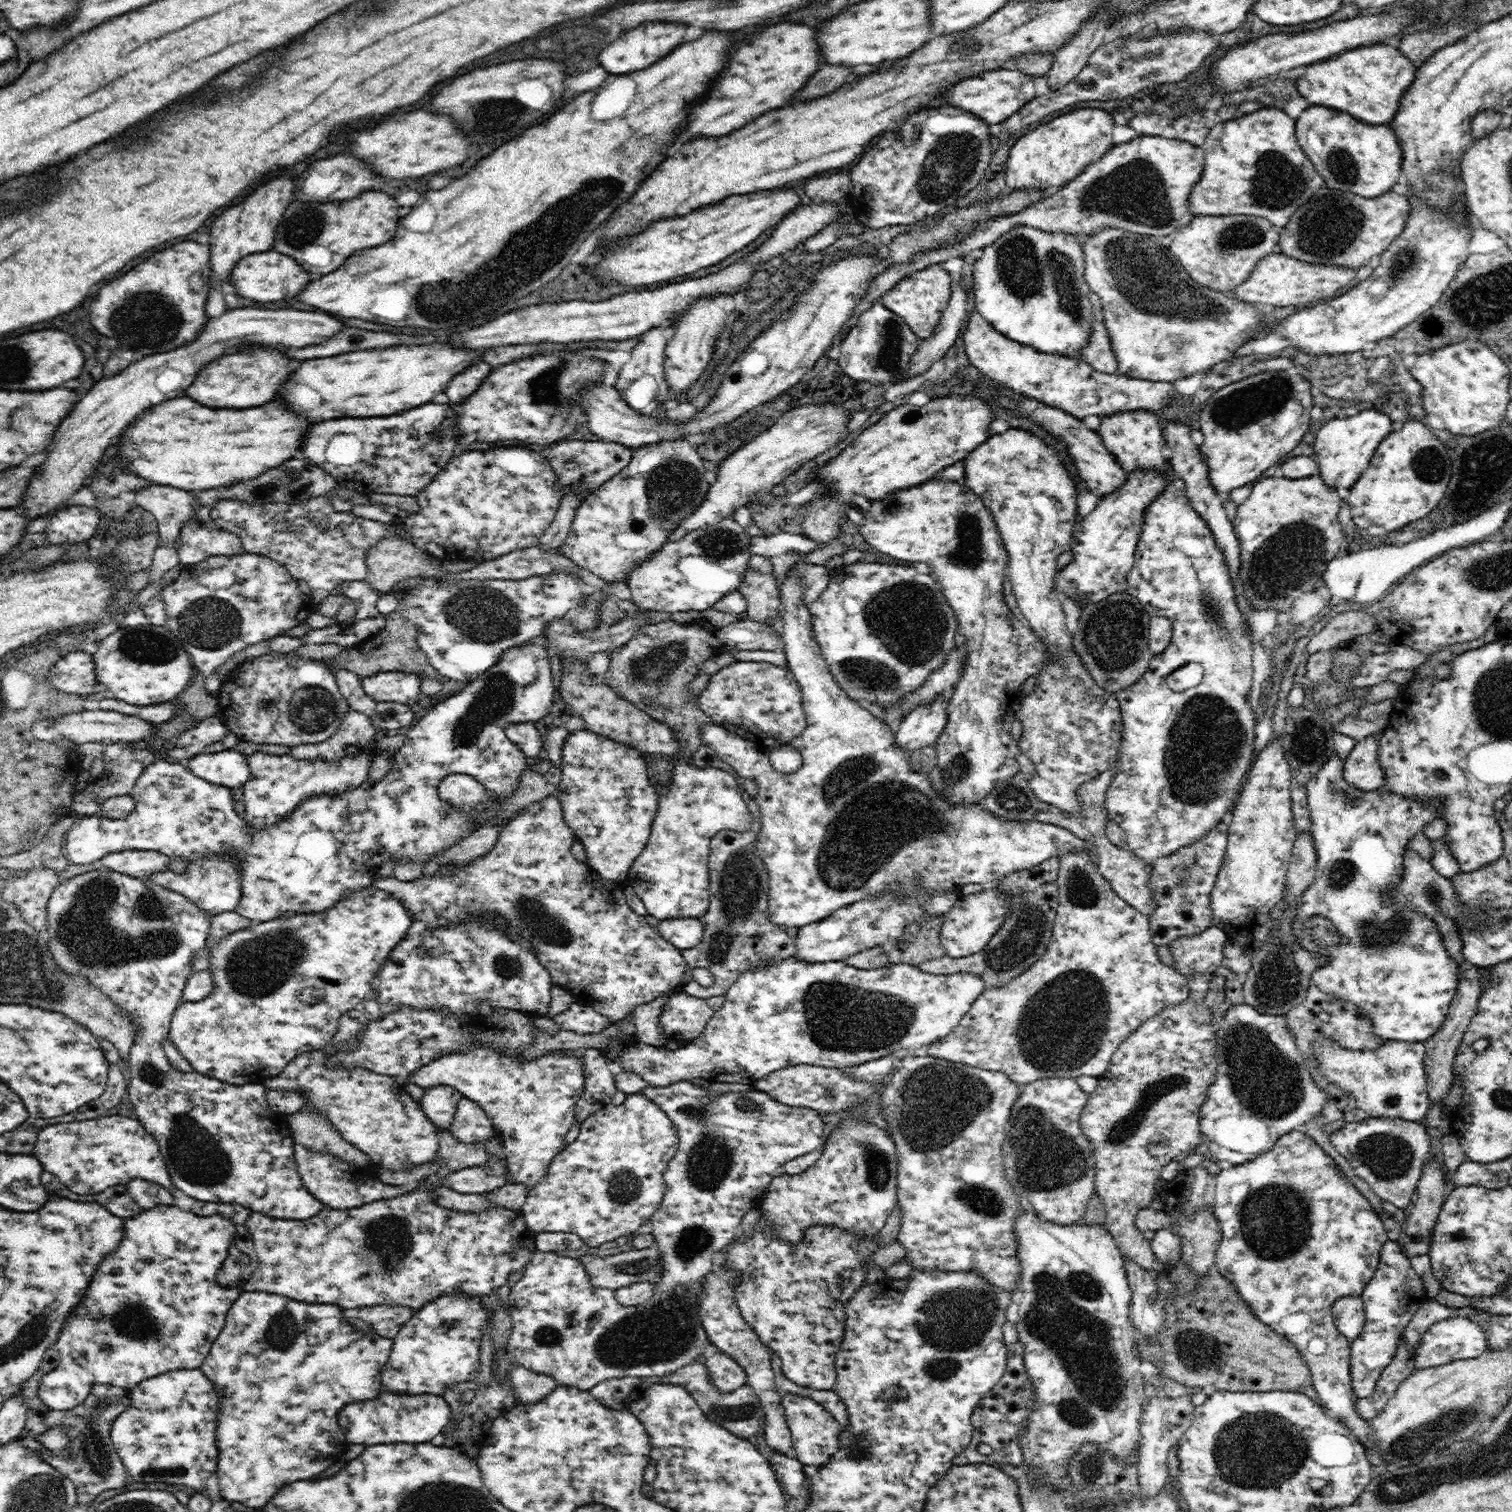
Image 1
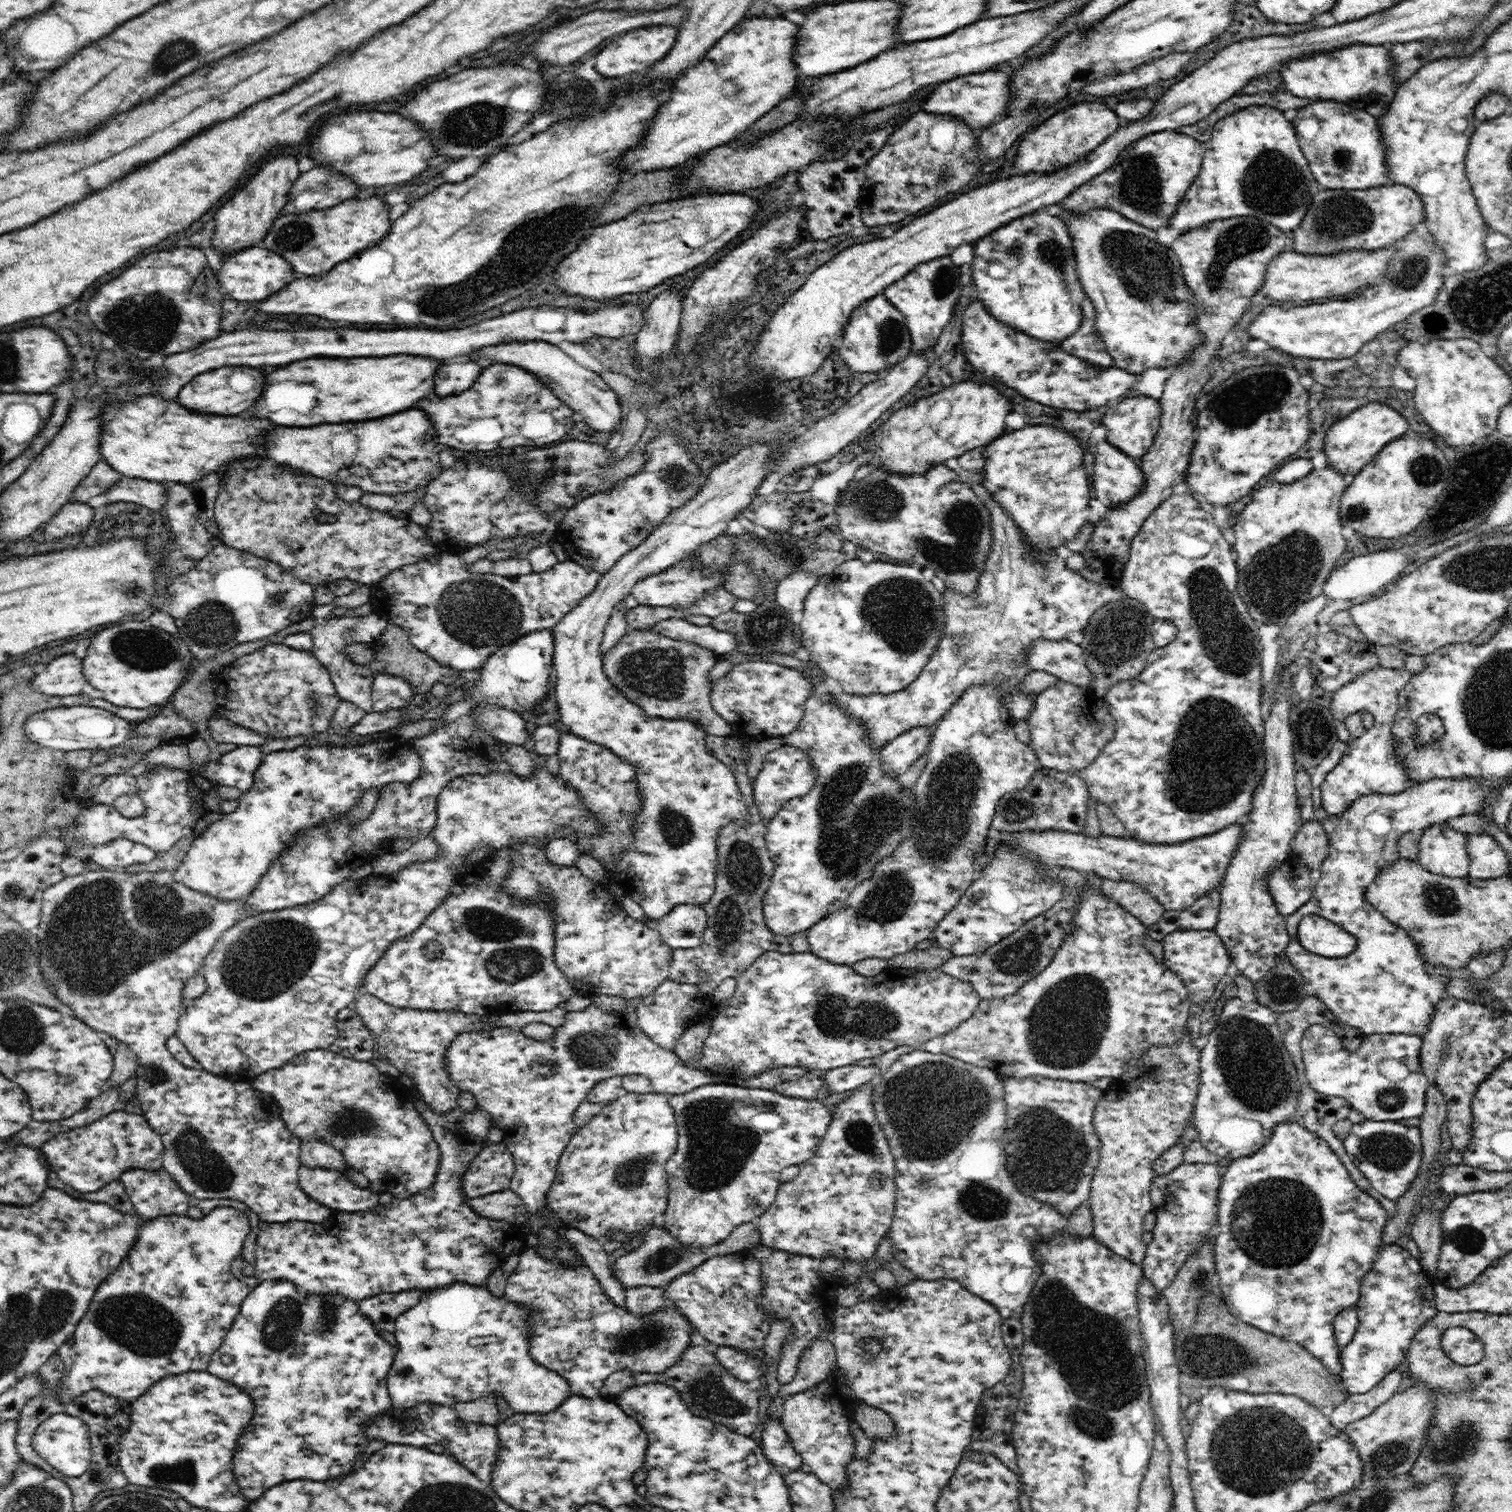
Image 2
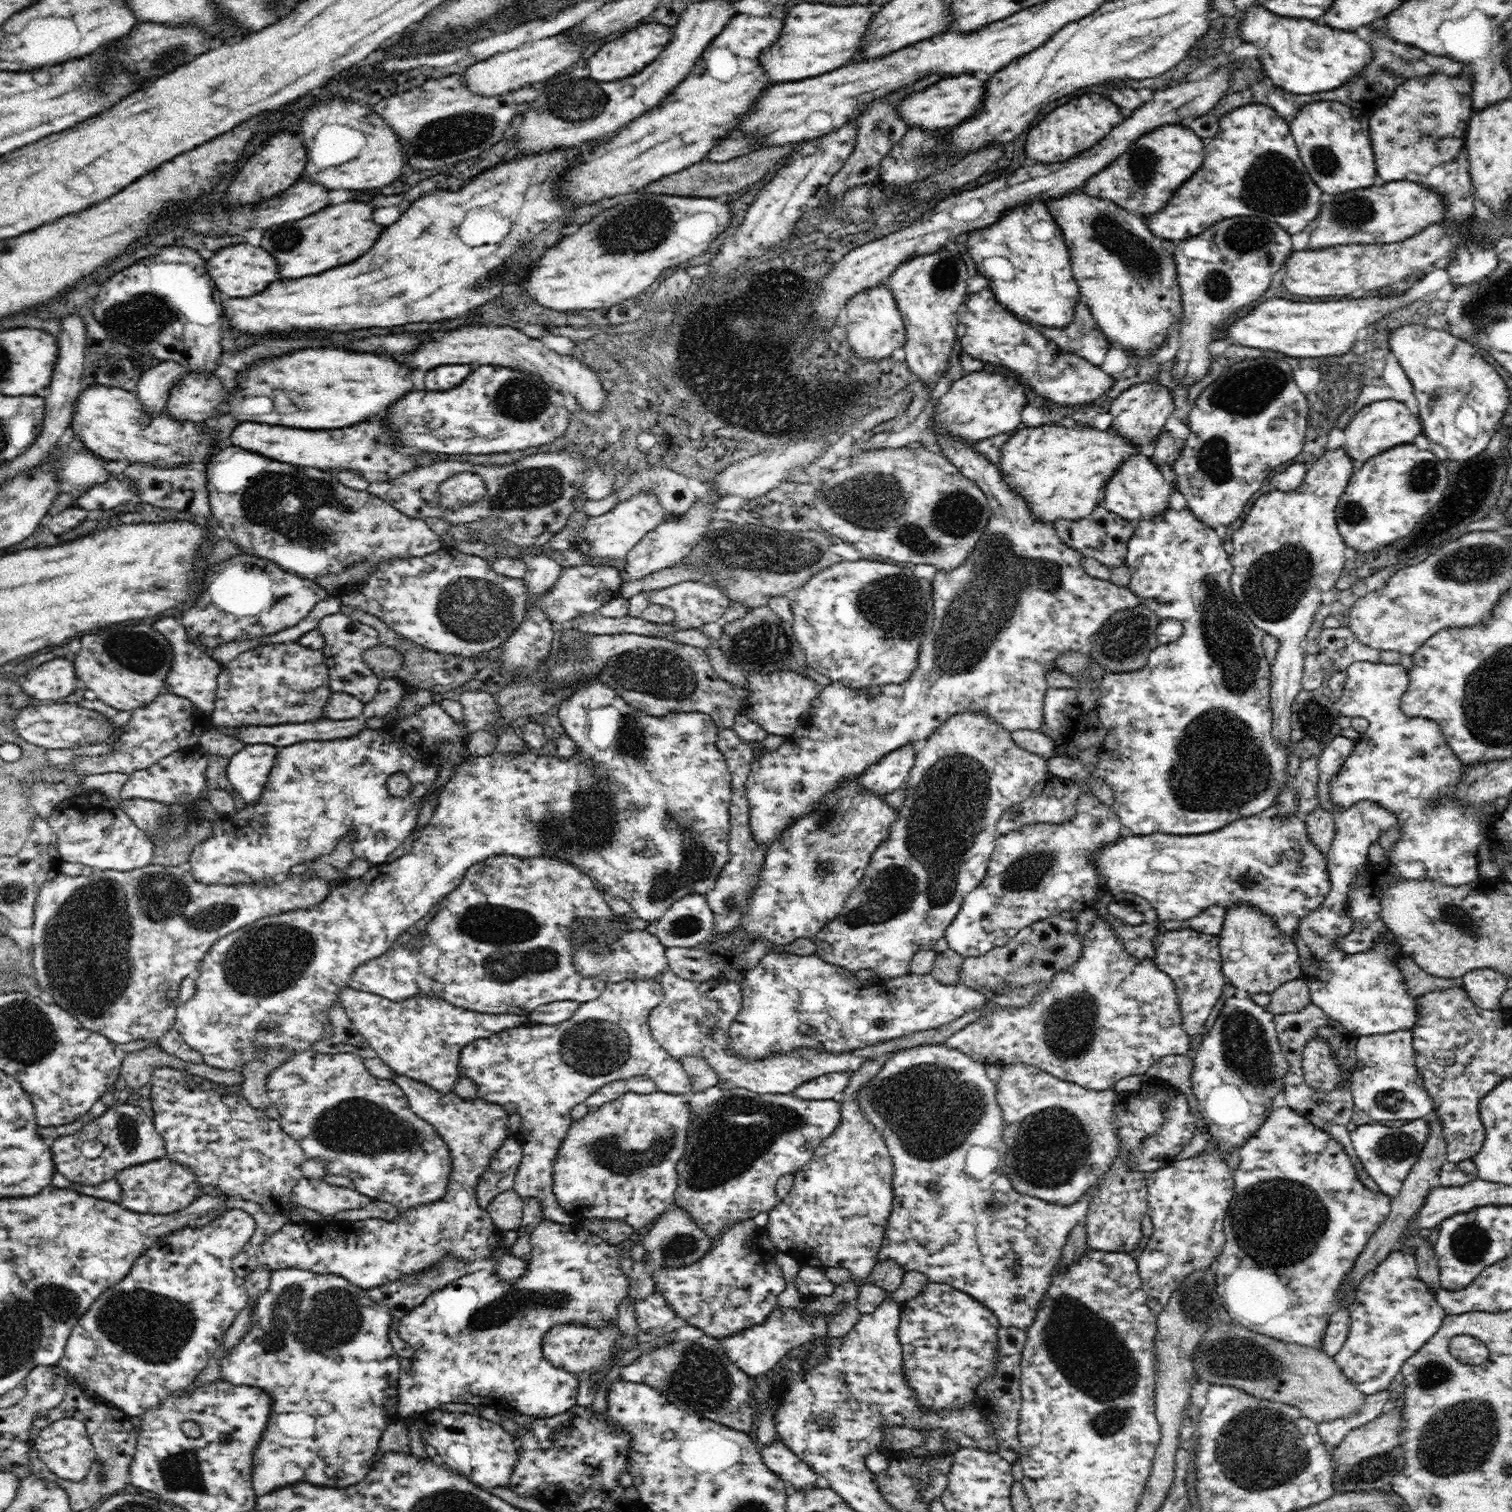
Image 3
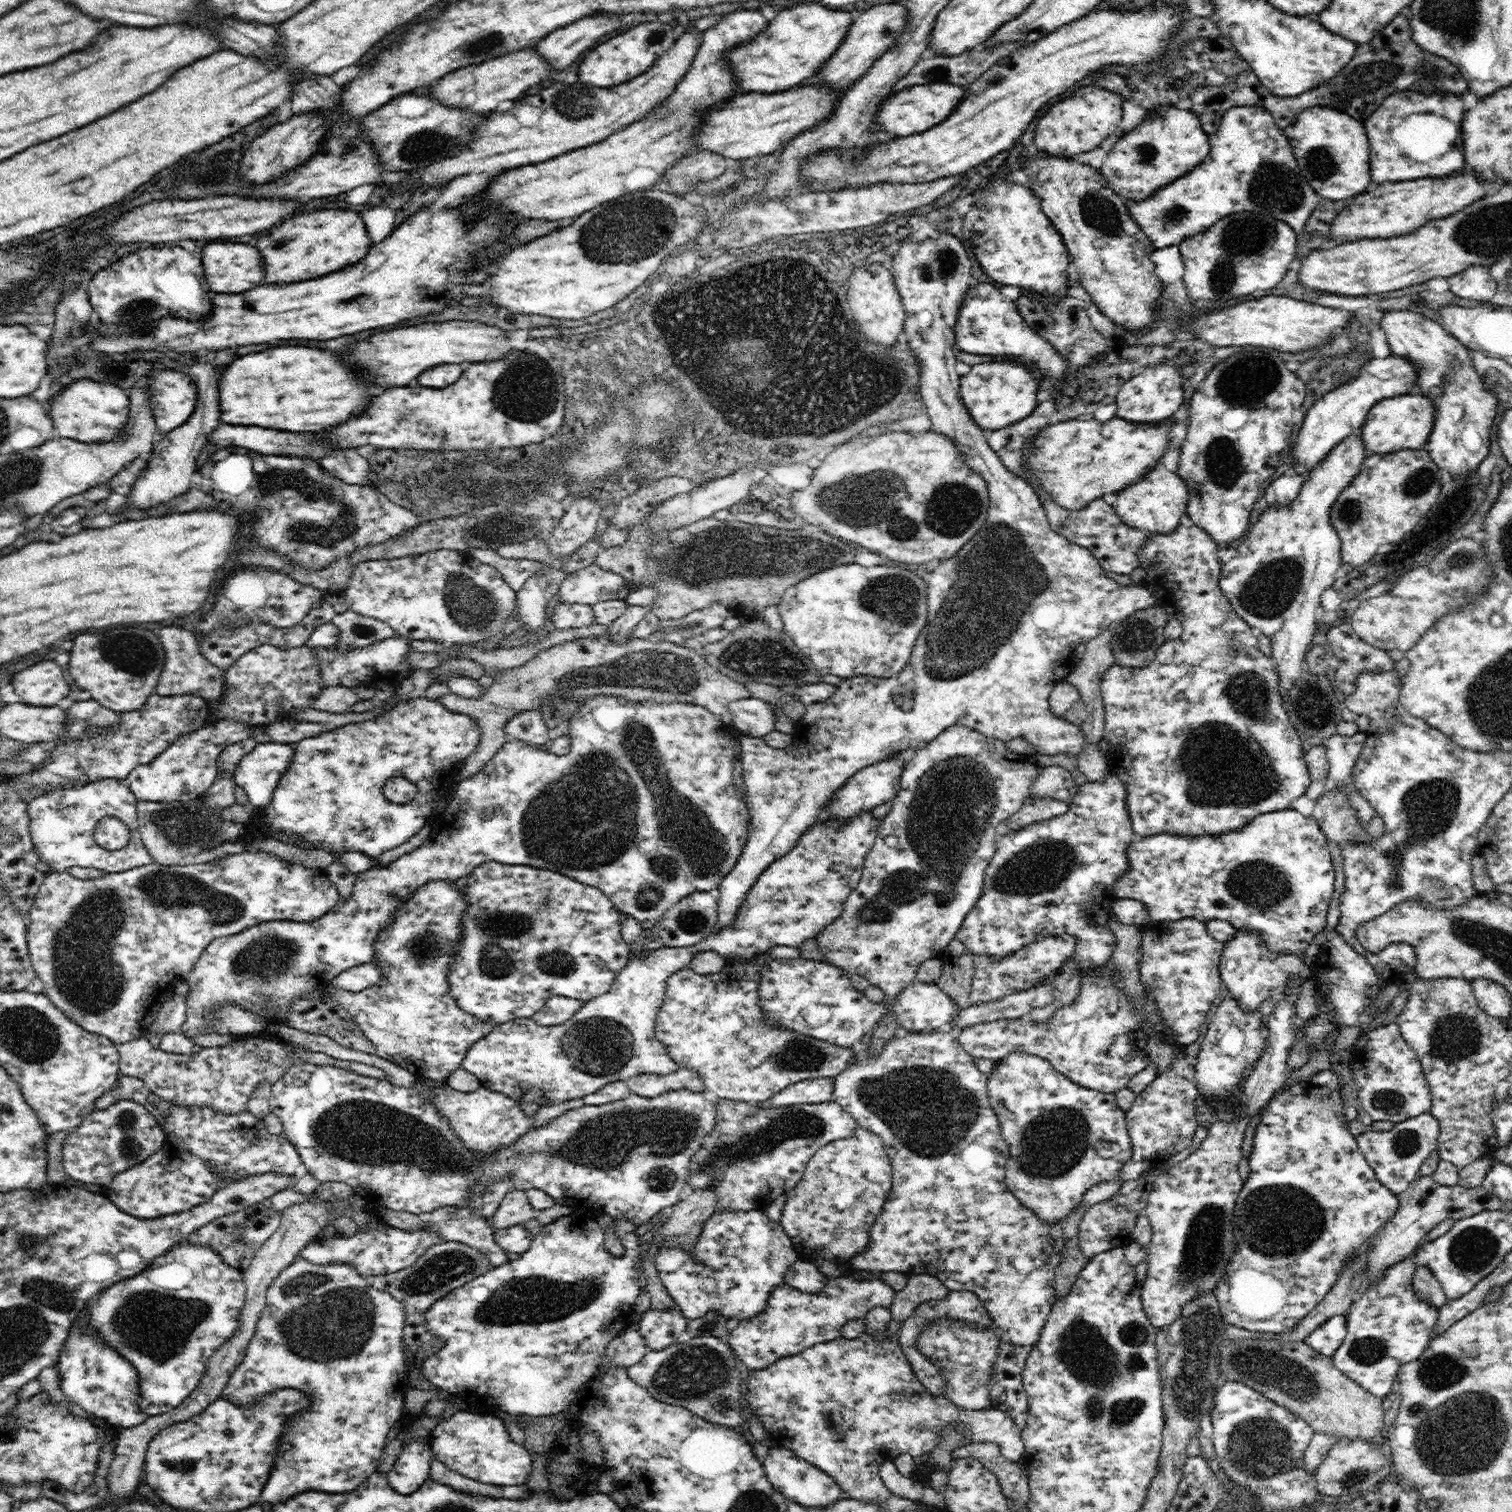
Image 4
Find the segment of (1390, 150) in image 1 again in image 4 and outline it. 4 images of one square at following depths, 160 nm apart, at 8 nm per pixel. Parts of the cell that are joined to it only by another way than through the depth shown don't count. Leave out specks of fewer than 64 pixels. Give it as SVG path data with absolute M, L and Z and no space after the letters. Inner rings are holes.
M1320 106L1307 108L1296 116L1284 134L1292 147L1302 176L1318 196L1334 201L1348 199L1365 192L1371 182L1370 144L1364 126L1346 112Z

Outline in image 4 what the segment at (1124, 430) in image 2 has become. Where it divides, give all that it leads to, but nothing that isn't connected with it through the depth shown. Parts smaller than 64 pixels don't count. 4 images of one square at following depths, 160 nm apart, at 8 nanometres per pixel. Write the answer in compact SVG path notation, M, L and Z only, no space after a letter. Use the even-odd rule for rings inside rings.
M1152 362L1141 373L1125 382L1118 391L1115 403L1118 410L1116 416L1132 422L1160 422L1174 419L1174 413L1184 402L1184 387L1180 379L1180 371L1172 362Z

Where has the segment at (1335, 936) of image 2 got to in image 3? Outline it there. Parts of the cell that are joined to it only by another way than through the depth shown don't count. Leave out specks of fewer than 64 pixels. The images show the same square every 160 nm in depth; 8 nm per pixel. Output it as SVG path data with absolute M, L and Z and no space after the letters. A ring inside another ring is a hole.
M1358 661L1352 663L1346 672L1343 690L1335 697L1335 705L1340 714L1348 718L1362 716L1369 722L1367 730L1355 741L1350 756L1344 760L1341 769L1331 778L1330 801L1338 809L1350 808L1361 800L1377 802L1397 816L1397 827L1401 835L1389 853L1385 853L1383 863L1370 865L1370 876L1364 877L1362 871L1356 875L1352 890L1348 895L1349 918L1352 919L1352 932L1342 936L1336 942L1336 950L1348 954L1372 950L1376 940L1392 942L1395 934L1385 925L1380 916L1380 900L1384 888L1389 882L1396 880L1435 880L1446 886L1462 886L1475 881L1478 874L1477 854L1480 843L1487 840L1482 832L1482 816L1495 816L1494 803L1482 806L1466 807L1454 801L1454 790L1461 782L1463 772L1468 766L1456 757L1442 732L1441 726L1435 721L1422 716L1409 717L1400 709L1400 702L1409 685L1408 671L1398 664L1371 663Z

